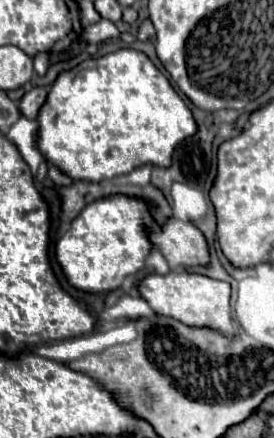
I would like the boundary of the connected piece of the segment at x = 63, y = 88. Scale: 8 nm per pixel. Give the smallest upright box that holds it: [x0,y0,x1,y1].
[37,48,197,182]

